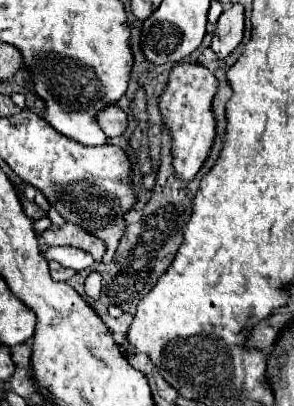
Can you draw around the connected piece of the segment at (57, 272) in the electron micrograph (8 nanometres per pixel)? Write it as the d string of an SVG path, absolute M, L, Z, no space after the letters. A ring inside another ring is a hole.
M49 261L49 269L51 269L51 277L55 279L55 281L67 281L67 279L71 279L77 271L71 271L71 269L65 269L65 267L61 267L59 263L55 263L55 261Z

